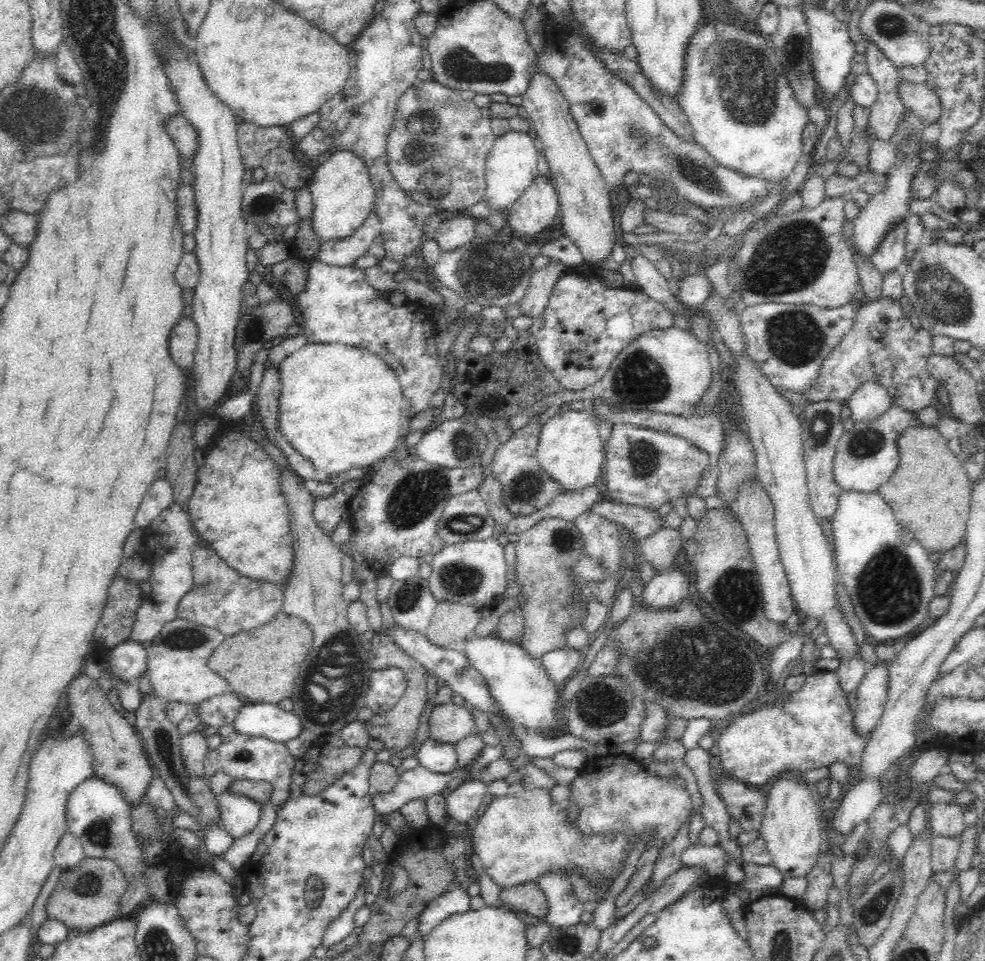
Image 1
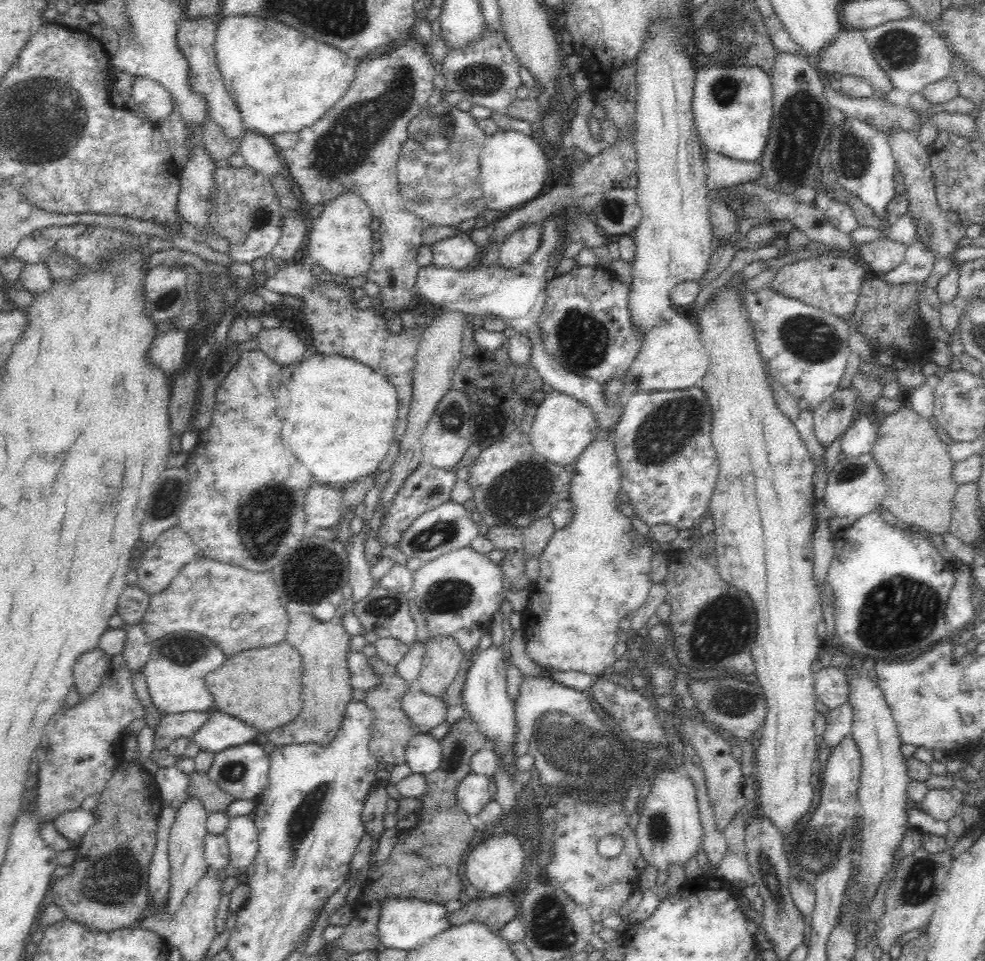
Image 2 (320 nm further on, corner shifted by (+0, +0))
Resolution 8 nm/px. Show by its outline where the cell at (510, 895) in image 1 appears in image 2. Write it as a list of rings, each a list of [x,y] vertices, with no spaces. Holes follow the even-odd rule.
[[[511,893],[496,898],[474,900],[461,906],[457,912],[449,914],[451,926],[460,926],[468,922],[476,922],[488,926],[491,932],[498,934],[512,919],[519,916],[518,901]]]

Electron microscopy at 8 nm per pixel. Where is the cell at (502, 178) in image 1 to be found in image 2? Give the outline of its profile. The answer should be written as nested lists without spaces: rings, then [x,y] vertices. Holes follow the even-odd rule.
[[[499,128],[494,134],[487,135],[478,162],[486,208],[490,210],[501,210],[505,213],[530,202],[544,188],[547,177],[546,156],[531,135]]]

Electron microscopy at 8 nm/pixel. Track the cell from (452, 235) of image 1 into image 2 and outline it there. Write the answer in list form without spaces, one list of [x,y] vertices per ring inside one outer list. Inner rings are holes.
[[[468,232],[440,239],[431,244],[432,265],[436,267],[461,269],[474,264],[480,248],[470,239]]]

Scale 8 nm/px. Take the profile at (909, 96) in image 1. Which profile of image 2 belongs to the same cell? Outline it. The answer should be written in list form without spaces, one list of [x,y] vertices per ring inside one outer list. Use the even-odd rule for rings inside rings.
[[[842,29],[837,38],[826,48],[822,48],[818,54],[810,58],[816,69],[821,73],[839,72],[842,75],[854,75],[863,78],[872,86],[875,96],[886,99],[886,95],[892,90],[893,86],[888,79],[888,75],[884,73],[882,67],[878,65],[878,61],[872,54],[872,49],[866,43],[863,32],[860,30]]]

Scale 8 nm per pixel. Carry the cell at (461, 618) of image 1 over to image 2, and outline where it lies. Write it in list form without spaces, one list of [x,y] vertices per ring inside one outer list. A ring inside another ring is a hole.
[[[454,638],[432,639],[426,645],[423,666],[417,678],[420,690],[430,696],[444,696],[463,660],[465,655]]]

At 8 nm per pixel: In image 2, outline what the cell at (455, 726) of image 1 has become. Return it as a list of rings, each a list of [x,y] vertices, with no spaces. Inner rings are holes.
[[[408,689],[400,698],[400,709],[408,715],[412,724],[426,733],[445,721],[447,706],[441,697]]]

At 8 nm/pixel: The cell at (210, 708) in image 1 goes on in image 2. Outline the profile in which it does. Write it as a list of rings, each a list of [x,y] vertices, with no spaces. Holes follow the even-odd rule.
[[[205,711],[164,715],[153,729],[156,751],[166,749],[177,738],[190,736],[194,730],[202,726],[208,716]]]

